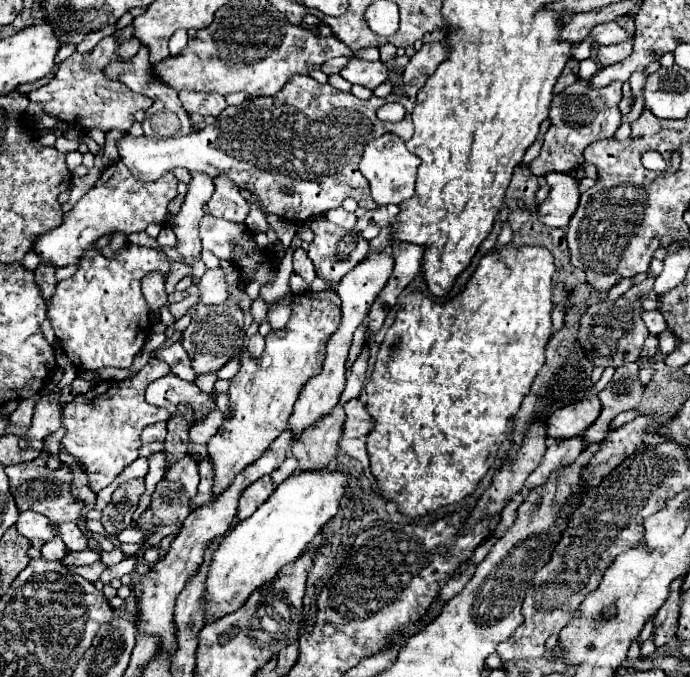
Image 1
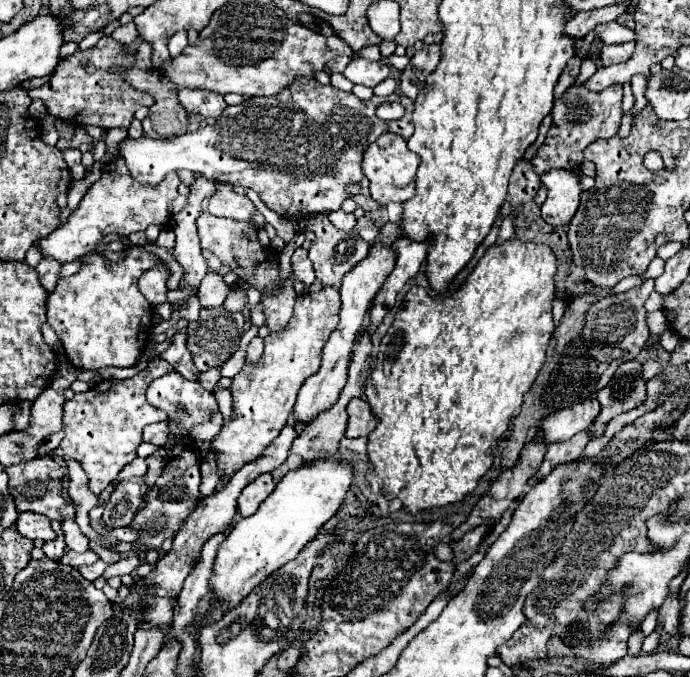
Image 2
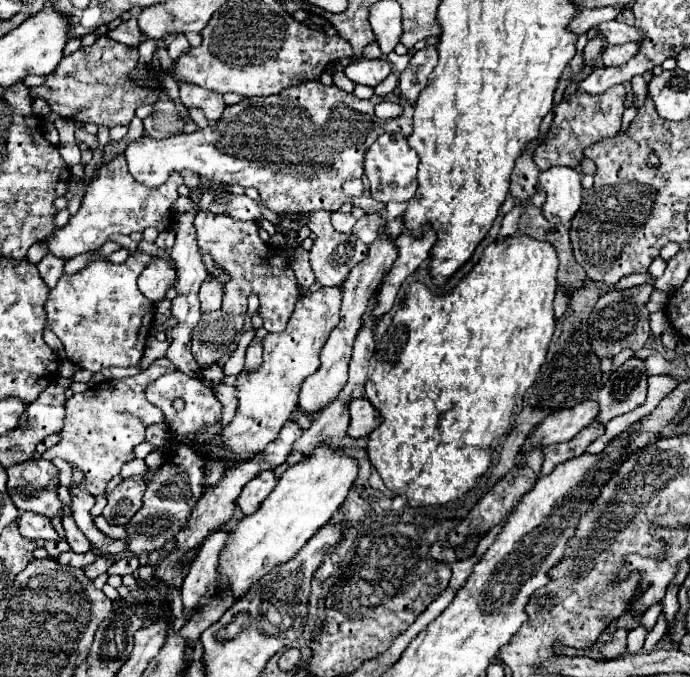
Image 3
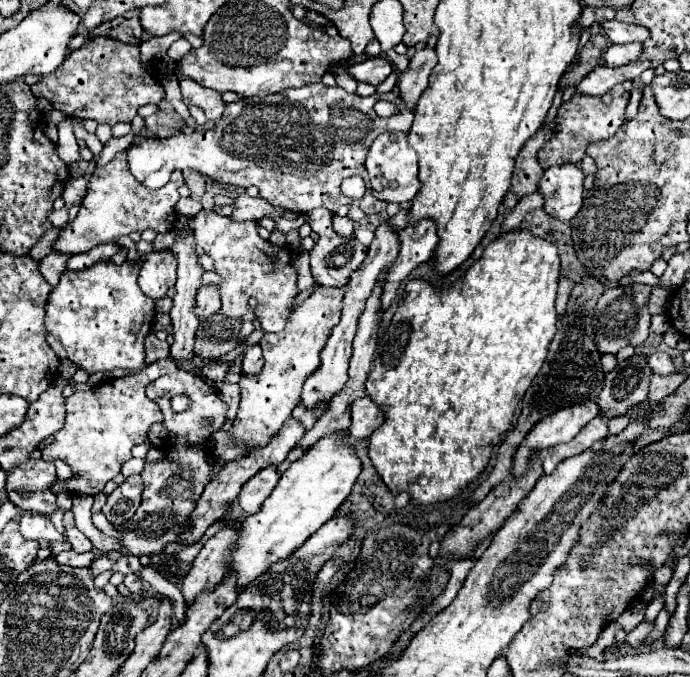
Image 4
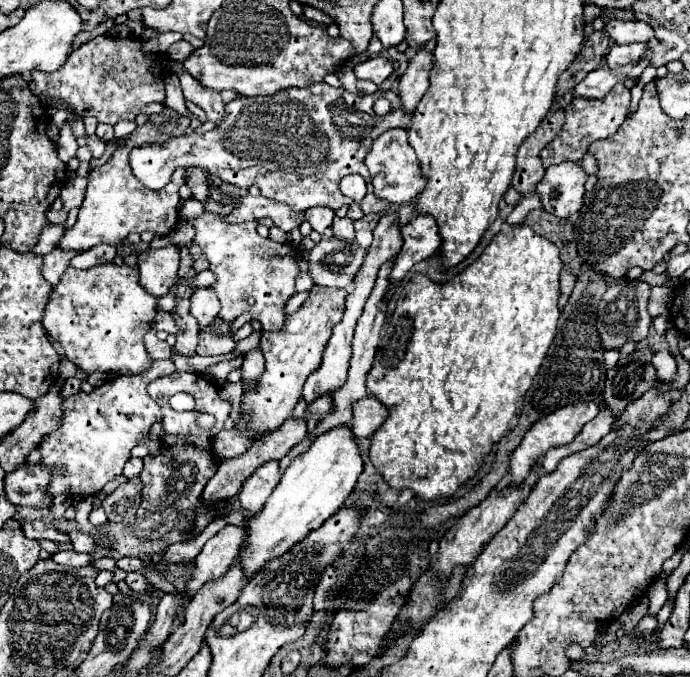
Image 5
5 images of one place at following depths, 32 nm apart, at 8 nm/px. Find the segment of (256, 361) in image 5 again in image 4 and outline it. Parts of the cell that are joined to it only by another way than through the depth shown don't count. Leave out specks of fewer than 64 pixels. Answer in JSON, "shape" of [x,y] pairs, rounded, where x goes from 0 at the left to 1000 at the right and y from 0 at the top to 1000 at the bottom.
{"shape":[[[371,508],[371,511],[365,511],[365,514],[357,517],[357,523],[354,523],[354,538],[351,538],[351,549],[362,555],[362,552],[377,549],[380,541],[383,541],[383,532],[380,532],[380,514]]]}

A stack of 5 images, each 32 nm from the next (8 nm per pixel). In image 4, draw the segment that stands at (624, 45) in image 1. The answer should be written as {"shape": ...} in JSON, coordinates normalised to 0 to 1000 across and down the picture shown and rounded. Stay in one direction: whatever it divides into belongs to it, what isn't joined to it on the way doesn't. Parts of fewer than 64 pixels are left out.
{"shape":[[[916,62],[916,65],[901,65],[901,68],[884,68],[881,77],[875,77],[875,95],[878,97],[904,97],[916,89],[922,89],[922,83],[928,83],[930,77],[930,65]]]}

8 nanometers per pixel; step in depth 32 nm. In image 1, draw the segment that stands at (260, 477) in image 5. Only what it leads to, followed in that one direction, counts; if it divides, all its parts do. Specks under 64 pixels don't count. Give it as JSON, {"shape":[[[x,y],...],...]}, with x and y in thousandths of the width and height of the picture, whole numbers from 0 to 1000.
{"shape":[[[383,703],[377,709],[371,709],[371,715],[362,715],[351,733],[348,733],[348,744],[345,744],[345,768],[357,768],[362,765],[377,744],[383,744],[388,739],[388,733],[397,727],[397,715],[391,709],[391,703]]]}

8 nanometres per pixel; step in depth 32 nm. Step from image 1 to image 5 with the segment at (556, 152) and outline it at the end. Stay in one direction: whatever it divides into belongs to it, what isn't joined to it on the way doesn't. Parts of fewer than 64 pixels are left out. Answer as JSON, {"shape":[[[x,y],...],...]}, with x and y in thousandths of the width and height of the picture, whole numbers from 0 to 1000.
{"shape":[[[893,124],[875,145],[864,145],[864,148],[861,145],[829,145],[829,151],[817,157],[820,174],[817,174],[812,198],[783,225],[786,245],[794,248],[797,242],[814,242],[823,236],[841,239],[852,216],[861,207],[884,204],[899,189],[899,183],[907,177],[910,154],[913,154],[913,133],[904,124]]]}

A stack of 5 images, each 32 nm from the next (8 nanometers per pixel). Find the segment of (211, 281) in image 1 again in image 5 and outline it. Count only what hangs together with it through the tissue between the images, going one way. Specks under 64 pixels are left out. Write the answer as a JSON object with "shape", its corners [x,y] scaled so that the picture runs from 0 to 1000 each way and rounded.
{"shape":[[[287,425],[278,437],[278,467],[287,473],[290,484],[301,484],[319,461],[319,443],[307,425]]]}

